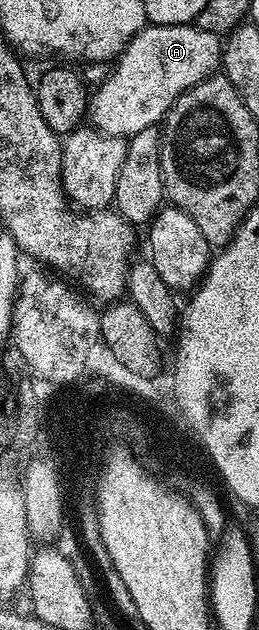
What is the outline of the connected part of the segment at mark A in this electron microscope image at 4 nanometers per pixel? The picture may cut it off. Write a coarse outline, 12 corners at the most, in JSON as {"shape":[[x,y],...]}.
{"shape":[[147,25],[94,92],[93,123],[162,124],[220,70],[220,36]]}

